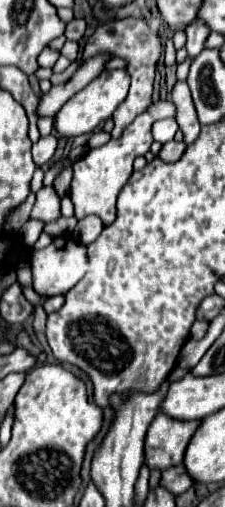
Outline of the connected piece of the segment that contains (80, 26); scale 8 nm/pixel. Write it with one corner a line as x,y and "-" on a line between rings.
73,19
67,23
64,35
67,40
78,42
86,30
86,21
84,19

